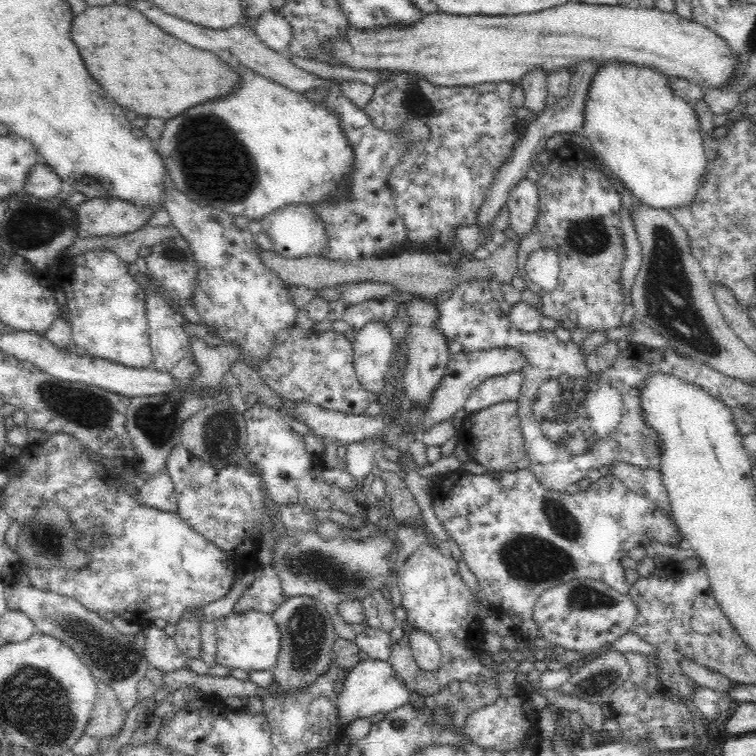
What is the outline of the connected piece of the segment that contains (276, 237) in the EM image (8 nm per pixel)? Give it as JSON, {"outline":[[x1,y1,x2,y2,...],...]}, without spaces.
{"outline":[[297,202,284,204,283,207,270,212,262,220,262,229,270,238,274,250,284,258,302,258,322,254,328,246,328,235,324,231,320,218,308,204]]}

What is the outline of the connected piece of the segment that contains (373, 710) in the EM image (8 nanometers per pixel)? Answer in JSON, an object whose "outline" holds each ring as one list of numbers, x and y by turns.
{"outline":[[368,659,356,664,349,670,348,678,343,682,344,687,338,698,339,720,342,721,342,728,352,720,375,716,376,714,387,714,409,704,411,696,404,681,396,677,389,661]]}

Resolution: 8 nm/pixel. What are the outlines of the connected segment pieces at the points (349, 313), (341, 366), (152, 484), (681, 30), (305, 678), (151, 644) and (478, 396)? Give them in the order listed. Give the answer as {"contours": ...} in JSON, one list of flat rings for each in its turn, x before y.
{"contours":[[[380,298,349,305,343,312,343,320,348,322,355,331,360,330,364,324,372,322,372,320,390,324,392,316,398,312,397,303,398,301,393,298]],[[288,327,275,336,277,345,271,355,253,369,262,380,286,401,306,402,326,410,348,415,365,415,372,402,380,400,376,392,362,386,355,373,353,343,336,331,306,333,300,327]],[[166,470,149,476,145,484,137,490,136,500,164,512,176,513,178,508,173,480]],[[570,1,544,12,508,16,451,15,435,12,421,16,410,27,376,27,358,31,349,27,343,39,334,39,325,48,331,48,335,60,350,68,364,70,389,70,389,72,414,72,436,86,474,86,484,83,509,82,518,84,530,71,540,69,548,76,562,69,572,70,584,61,596,61,598,68,606,63,632,63,649,68,668,77,690,80,704,89,718,88,732,80,736,55,713,30,696,21,688,21,675,11,664,12,639,5,623,4,600,6]],[[311,596,286,597,286,600,274,610,272,616,282,634,273,681,278,683,277,686,281,686,284,693,308,688,308,685,312,685,330,667,333,659,332,647,340,638,326,605]],[[153,622,146,623,146,642,143,654,150,667,168,672,180,672,188,668,188,659,177,648,172,637,167,636,164,630,156,628]],[[512,371,505,375,487,378,468,394,464,412,470,413,499,402,517,400,523,382,524,371]]]}

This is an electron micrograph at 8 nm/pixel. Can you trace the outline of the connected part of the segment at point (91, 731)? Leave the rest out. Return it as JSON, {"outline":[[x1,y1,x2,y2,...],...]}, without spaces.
{"outline":[[100,681,97,684,97,700,85,734,97,739,114,736,121,731,125,716,116,692,110,685]]}

